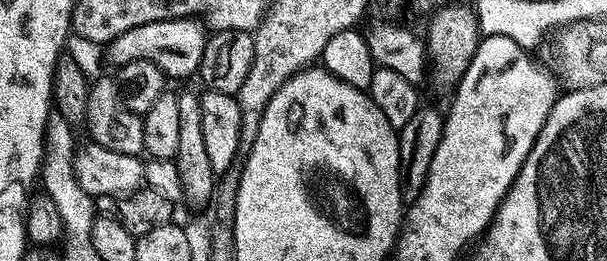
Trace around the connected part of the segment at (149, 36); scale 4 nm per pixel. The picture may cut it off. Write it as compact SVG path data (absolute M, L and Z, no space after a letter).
M189 17L132 27L130 31L124 31L122 35L107 44L108 59L116 67L134 60L148 60L154 63L169 80L184 79L192 73L194 75L200 68L208 38L205 28L197 23L199 23L197 20Z

